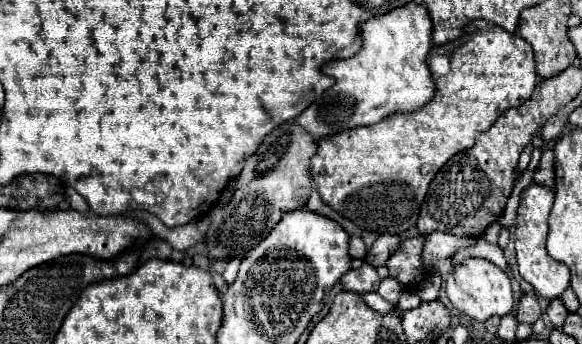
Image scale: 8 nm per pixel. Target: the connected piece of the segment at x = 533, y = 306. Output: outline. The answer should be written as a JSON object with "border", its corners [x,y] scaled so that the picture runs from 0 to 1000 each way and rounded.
{"border":[[[900,855],[890,878],[890,895],[887,895],[887,919],[890,919],[890,936],[900,936],[900,942],[918,942],[924,924],[928,924],[931,901],[928,901],[928,884],[921,872],[921,860],[914,855]]]}

